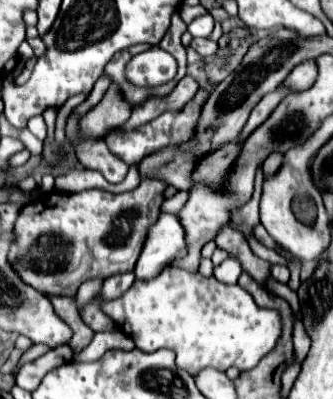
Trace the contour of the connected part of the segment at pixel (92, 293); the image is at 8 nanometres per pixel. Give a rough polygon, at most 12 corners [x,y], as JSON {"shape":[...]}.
{"shape":[[103,280],[84,282],[74,297],[80,310],[101,287]]}

